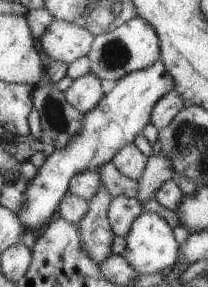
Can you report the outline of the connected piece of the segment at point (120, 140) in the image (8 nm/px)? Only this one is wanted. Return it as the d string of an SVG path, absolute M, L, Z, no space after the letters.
M158 59L156 63L147 69L134 71L116 81L116 87L105 94L94 109L90 109L84 115L84 123L80 129L80 135L72 137L66 147L56 149L47 157L42 167L38 168L38 175L25 185L26 209L24 205L16 213L22 227L28 230L44 229L45 226L56 217L58 203L68 192L70 179L76 173L95 170L107 162L110 162L116 153L133 143L134 139L141 134L142 129L150 123L150 117L158 101L174 90L174 79L166 71L164 63Z

